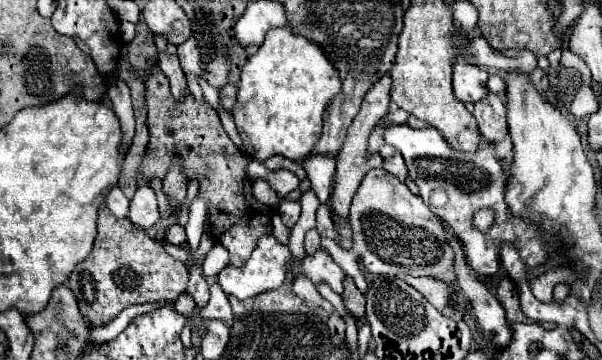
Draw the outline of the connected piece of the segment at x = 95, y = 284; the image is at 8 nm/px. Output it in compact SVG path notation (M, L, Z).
M102 205L98 211L98 235L94 241L94 249L86 261L82 261L74 267L66 285L76 295L78 307L80 307L80 313L84 315L84 319L92 327L100 327L100 325L110 323L122 309L132 307L132 305L144 305L144 303L156 303L156 301L174 303L182 293L186 293L188 269L182 261L176 261L174 257L170 257L158 239L148 237L146 231L142 231L130 219L116 219L108 211L108 207Z

